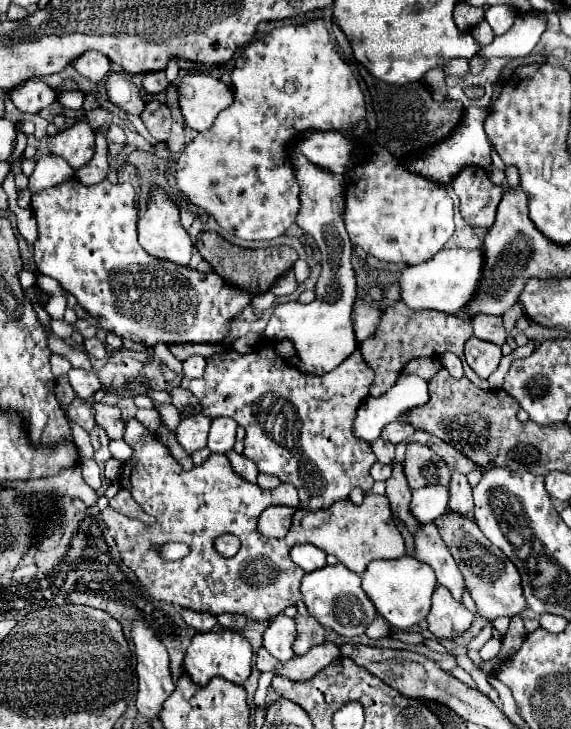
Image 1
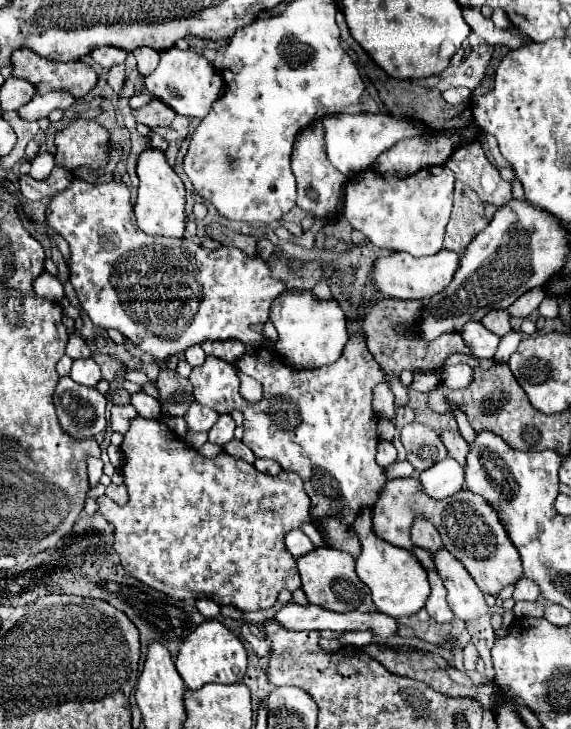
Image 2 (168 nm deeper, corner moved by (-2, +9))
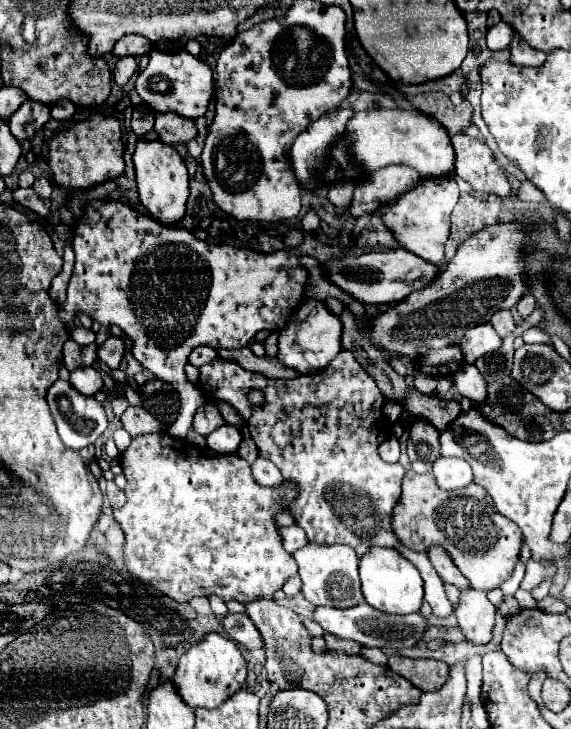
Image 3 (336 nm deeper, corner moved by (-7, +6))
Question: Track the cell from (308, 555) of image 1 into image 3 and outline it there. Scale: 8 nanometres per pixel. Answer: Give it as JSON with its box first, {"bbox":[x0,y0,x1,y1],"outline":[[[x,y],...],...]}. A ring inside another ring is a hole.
{"bbox":[281,525,307,553],"outline":[[[299,525],[293,527],[281,527],[281,537],[283,537],[283,549],[287,549],[287,553],[295,553],[297,549],[301,549],[303,545],[307,545],[307,535],[303,533],[303,529],[299,529]]]}

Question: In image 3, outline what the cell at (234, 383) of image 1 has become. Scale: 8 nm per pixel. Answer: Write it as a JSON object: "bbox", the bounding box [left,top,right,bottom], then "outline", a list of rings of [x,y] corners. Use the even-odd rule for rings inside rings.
{"bbox":[199,349,453,617],"outline":[[[343,349],[331,365],[313,375],[297,375],[293,379],[273,379],[265,377],[263,373],[245,371],[235,361],[215,357],[211,363],[203,365],[199,375],[199,387],[203,389],[205,397],[215,401],[225,401],[237,409],[237,413],[245,419],[251,439],[255,441],[259,455],[273,461],[285,479],[293,479],[301,485],[301,493],[295,503],[289,507],[289,513],[295,517],[295,523],[307,533],[309,541],[319,545],[349,545],[357,551],[357,555],[365,555],[373,545],[395,547],[403,553],[421,573],[425,581],[425,601],[431,605],[433,615],[449,617],[453,607],[445,597],[443,581],[435,573],[427,553],[417,553],[399,543],[399,539],[391,533],[391,511],[401,497],[401,479],[405,469],[401,463],[389,465],[381,461],[377,447],[389,435],[389,421],[383,417],[385,397],[377,387],[377,381],[367,373],[367,369],[357,361],[355,353]],[[251,387],[259,387],[265,391],[265,403],[255,407],[247,401],[247,391]]]}

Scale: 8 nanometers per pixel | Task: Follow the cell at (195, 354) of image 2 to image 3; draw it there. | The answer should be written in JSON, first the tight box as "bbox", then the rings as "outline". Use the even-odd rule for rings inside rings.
{"bbox":[189,347,217,367],"outline":[[[197,347],[197,349],[189,355],[189,361],[191,361],[191,365],[201,367],[201,365],[205,365],[205,363],[211,363],[215,357],[217,357],[217,351],[215,351],[213,347]]]}

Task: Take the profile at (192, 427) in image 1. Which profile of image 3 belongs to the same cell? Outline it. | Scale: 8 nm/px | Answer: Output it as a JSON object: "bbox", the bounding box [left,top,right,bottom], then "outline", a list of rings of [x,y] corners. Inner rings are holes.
{"bbox":[193,403,225,435],"outline":[[[205,403],[197,409],[195,413],[195,419],[193,419],[193,429],[199,433],[199,435],[209,435],[213,433],[217,427],[221,427],[225,421],[219,413],[219,409],[213,405],[213,403]]]}

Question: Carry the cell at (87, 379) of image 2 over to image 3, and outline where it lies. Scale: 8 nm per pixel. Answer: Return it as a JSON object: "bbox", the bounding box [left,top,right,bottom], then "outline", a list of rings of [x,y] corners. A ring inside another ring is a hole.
{"bbox":[69,367,103,395],"outline":[[[77,367],[75,371],[71,371],[69,381],[85,395],[95,395],[103,389],[103,379],[95,367]]]}

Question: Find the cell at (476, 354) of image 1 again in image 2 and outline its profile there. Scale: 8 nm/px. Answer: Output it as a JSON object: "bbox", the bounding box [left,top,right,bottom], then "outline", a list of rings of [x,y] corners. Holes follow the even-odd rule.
{"bbox":[460,320,498,358],"outline":[[[476,320],[466,322],[460,334],[462,334],[464,344],[470,348],[470,352],[476,358],[494,358],[496,348],[498,348],[498,336],[486,330],[480,322]]]}

